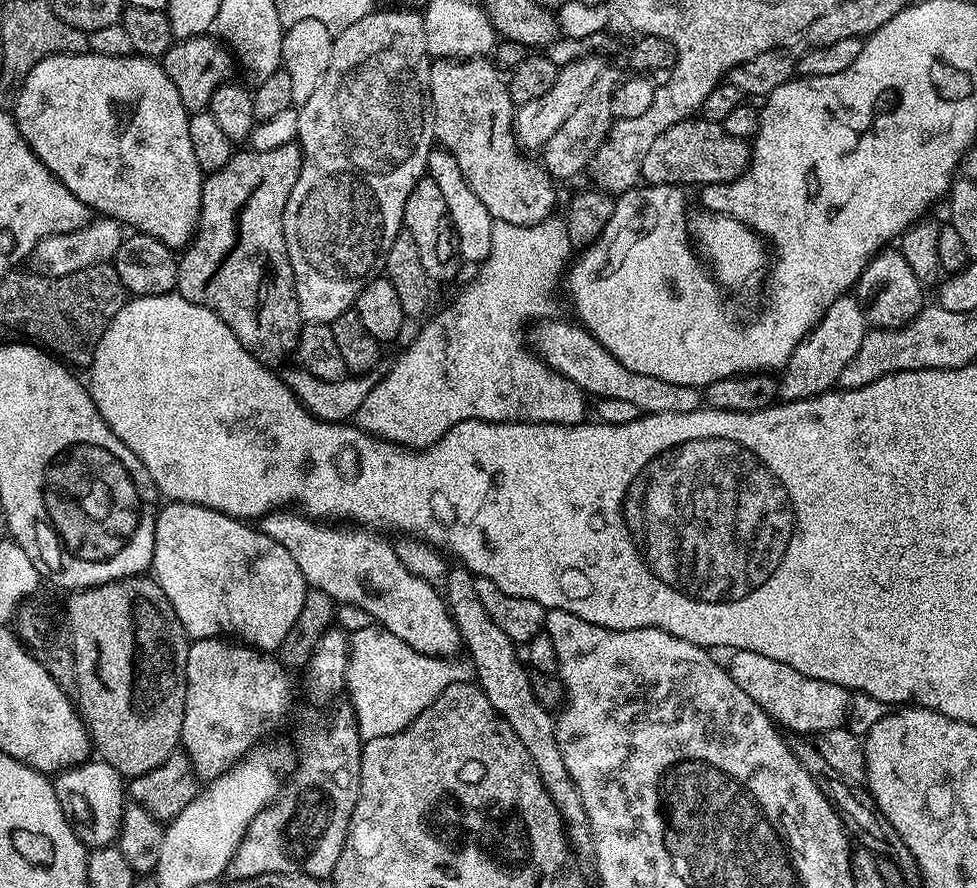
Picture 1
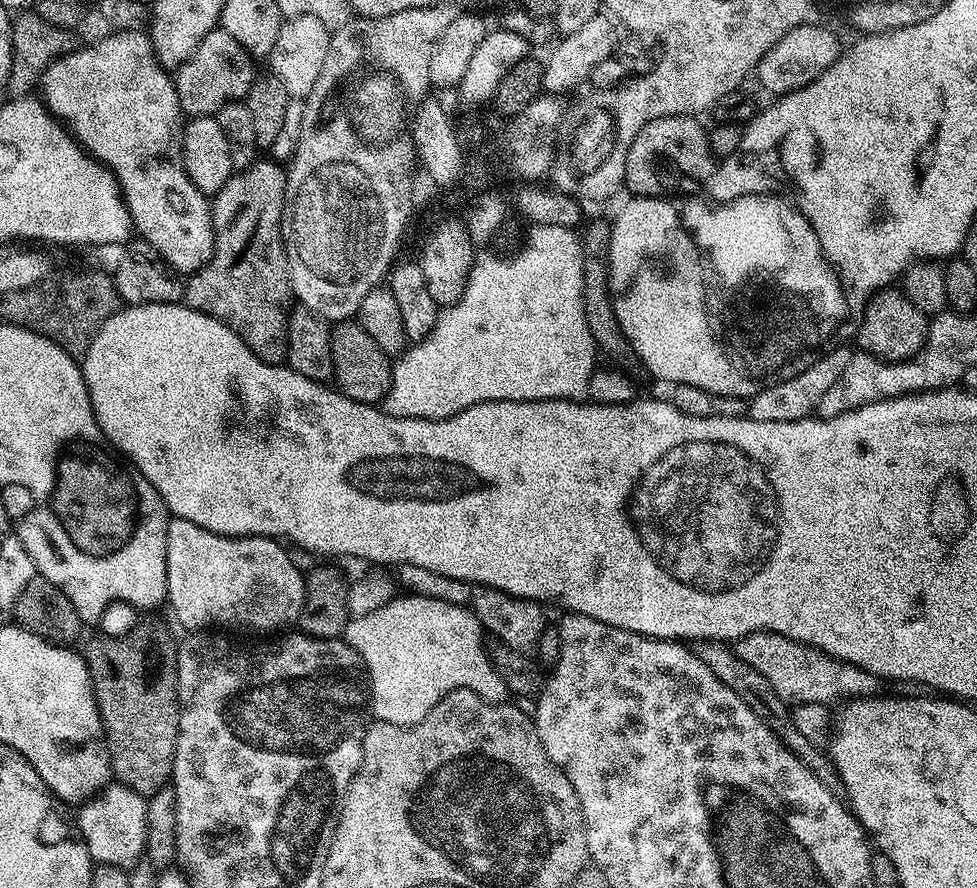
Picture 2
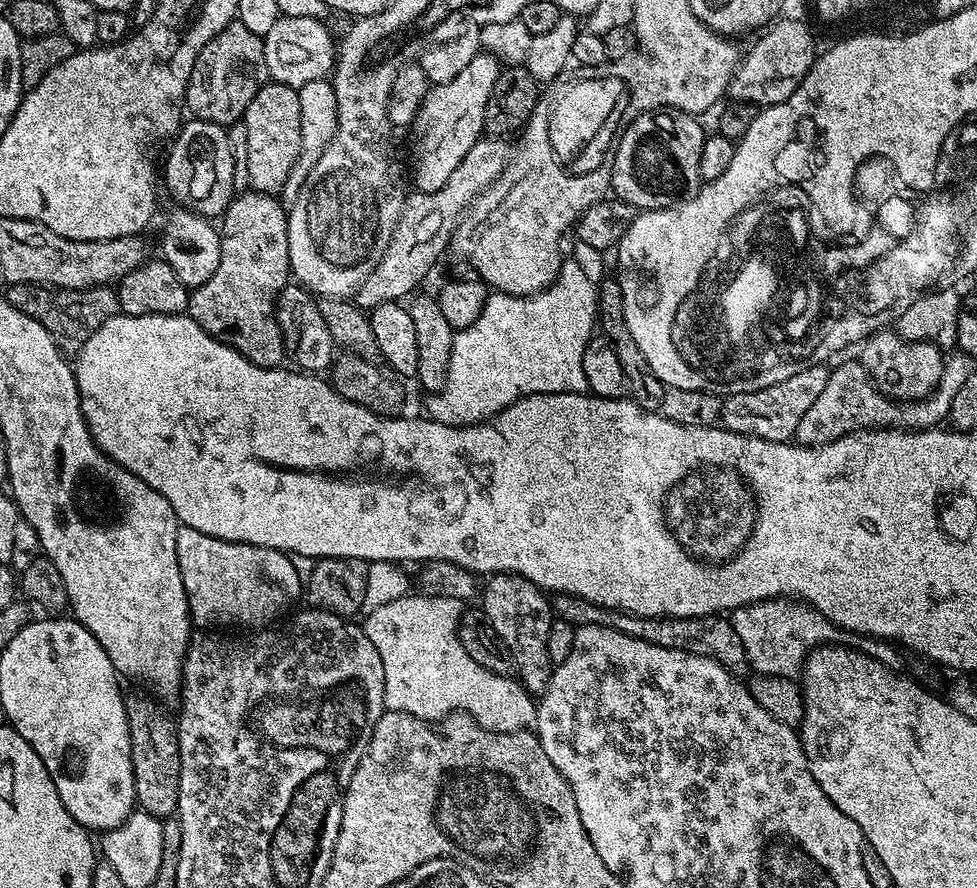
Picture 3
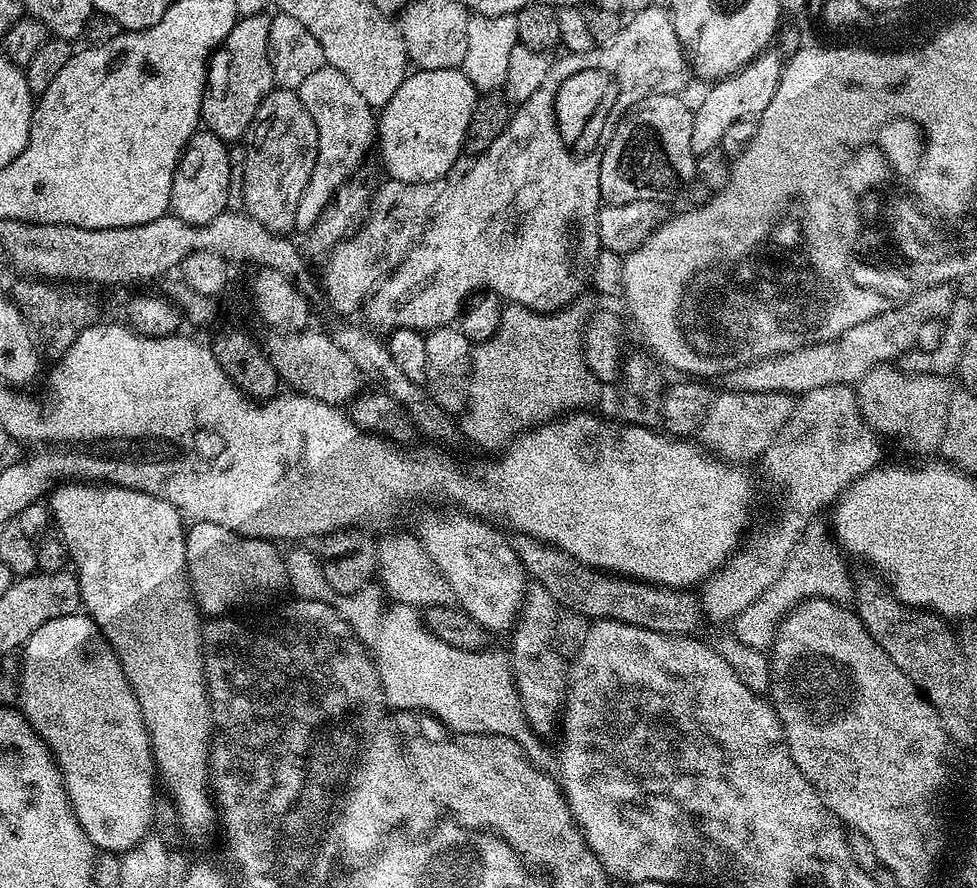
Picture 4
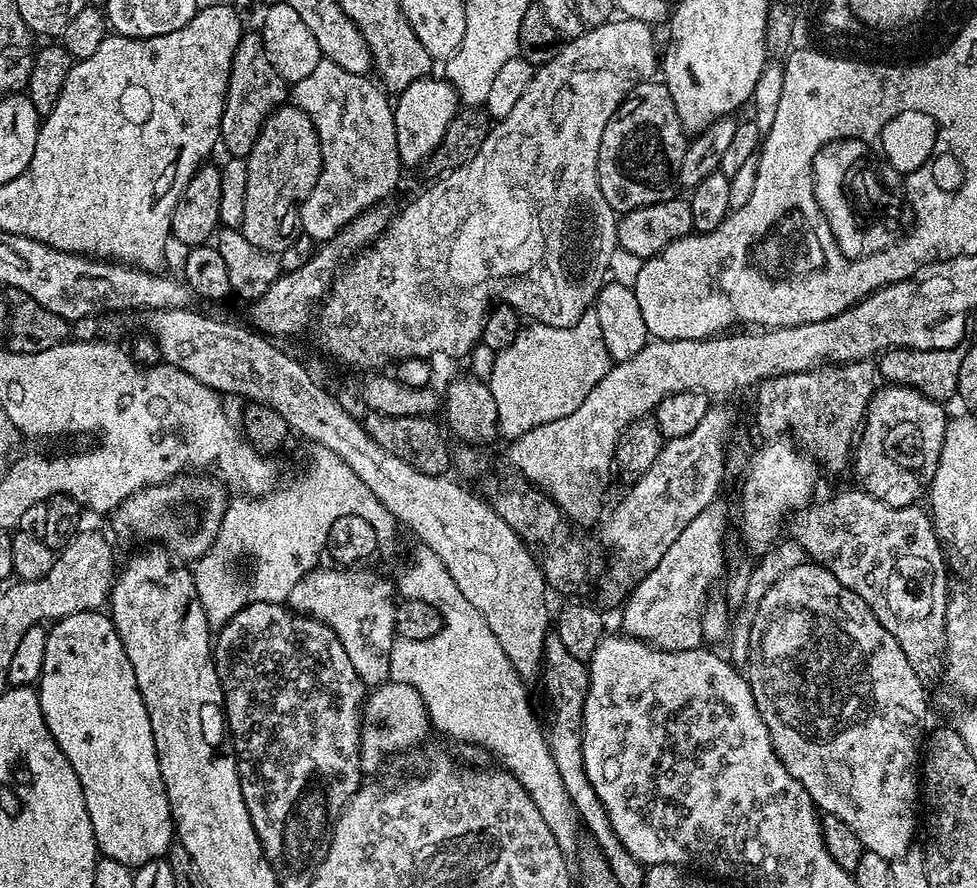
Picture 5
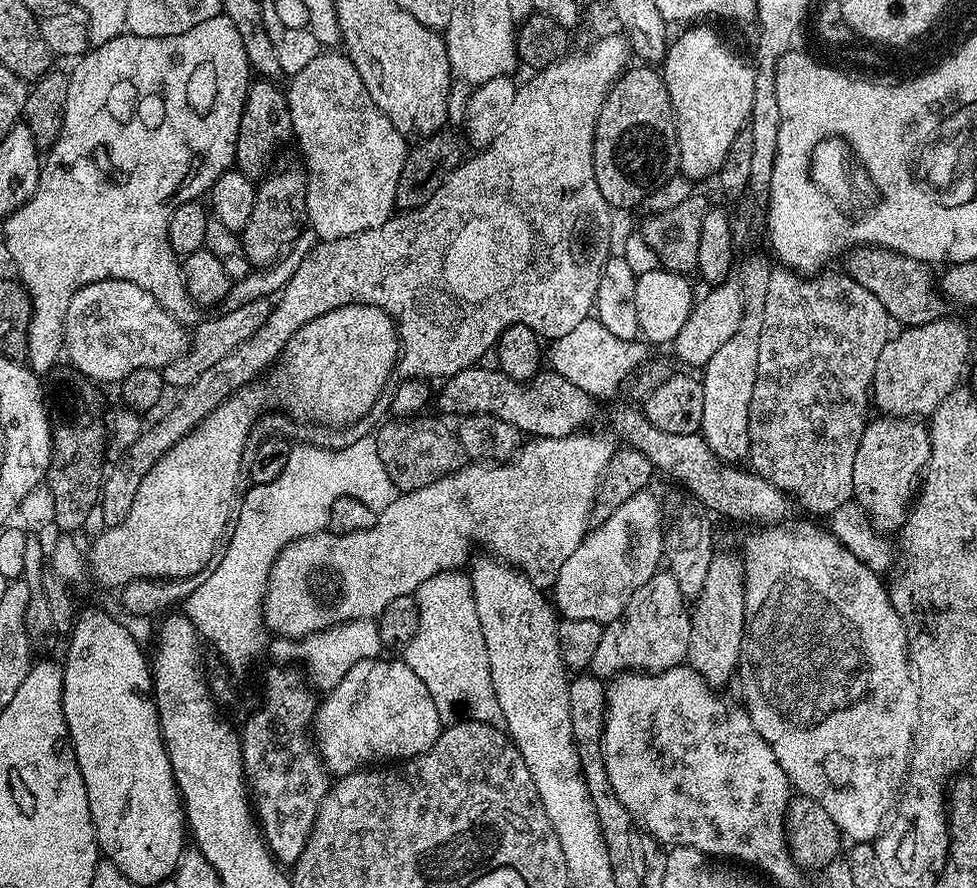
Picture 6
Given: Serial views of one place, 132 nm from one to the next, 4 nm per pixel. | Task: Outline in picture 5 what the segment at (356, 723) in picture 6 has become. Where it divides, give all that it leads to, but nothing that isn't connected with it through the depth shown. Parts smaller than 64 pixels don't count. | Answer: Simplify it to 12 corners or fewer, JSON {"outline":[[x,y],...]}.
{"outline":[[385,682],[362,709],[360,766],[430,732],[428,711],[408,684]]}

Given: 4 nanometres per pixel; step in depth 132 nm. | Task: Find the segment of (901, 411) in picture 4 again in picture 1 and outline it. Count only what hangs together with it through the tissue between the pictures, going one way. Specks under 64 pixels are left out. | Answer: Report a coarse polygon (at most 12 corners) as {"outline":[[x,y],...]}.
{"outline":[[895,247],[873,256],[854,289],[865,325],[903,328],[925,289]]}

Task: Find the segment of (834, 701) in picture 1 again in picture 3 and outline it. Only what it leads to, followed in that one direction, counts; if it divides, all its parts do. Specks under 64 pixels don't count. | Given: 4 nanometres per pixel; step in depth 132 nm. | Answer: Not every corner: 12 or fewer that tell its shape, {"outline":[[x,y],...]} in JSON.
{"outline":[[788,598],[730,619],[762,676],[799,677],[841,629]]}

